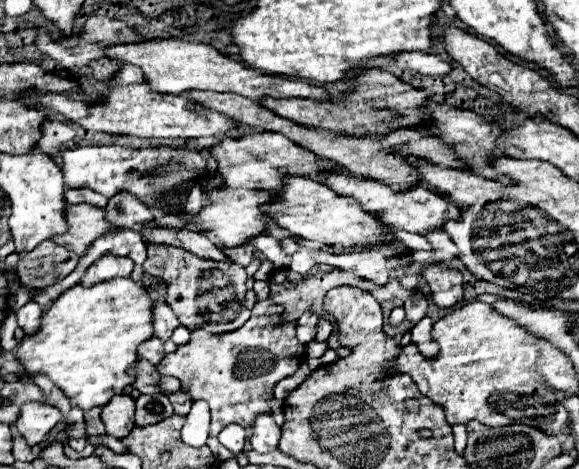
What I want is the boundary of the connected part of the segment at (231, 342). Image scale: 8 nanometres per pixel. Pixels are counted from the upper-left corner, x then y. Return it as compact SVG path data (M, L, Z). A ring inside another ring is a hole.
M269 298L263 302L257 302L253 306L253 314L249 322L245 322L239 330L227 332L227 334L209 334L203 328L195 330L191 334L191 342L185 346L179 346L177 352L167 354L163 362L157 366L161 376L175 376L181 380L181 390L189 392L193 400L205 400L211 406L211 423L209 437L217 437L223 426L227 424L241 424L251 426L255 416L259 412L269 412L269 400L273 398L273 388L283 376L291 376L299 364L305 360L305 344L301 344L295 336L297 324L283 324L279 316L283 316L285 308L271 302Z

